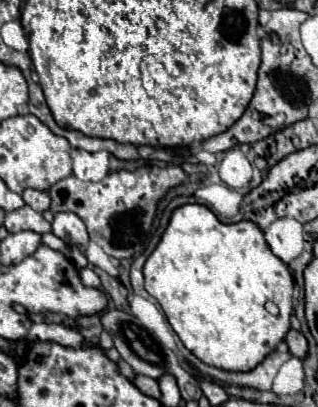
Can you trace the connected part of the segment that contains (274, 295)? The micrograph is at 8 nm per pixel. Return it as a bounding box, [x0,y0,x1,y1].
[143,203,293,371]

